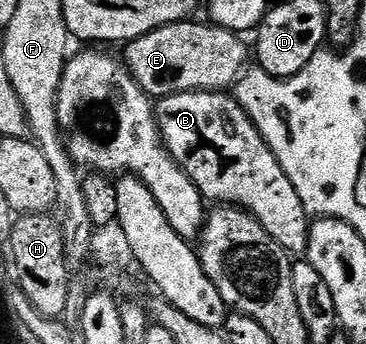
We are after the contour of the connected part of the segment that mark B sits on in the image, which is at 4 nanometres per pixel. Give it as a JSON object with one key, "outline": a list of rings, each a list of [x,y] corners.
{"outline":[[[224,91],[176,92],[174,96],[160,97],[155,111],[165,149],[206,201],[217,200],[213,202],[221,206],[244,208],[259,222],[259,226],[263,226],[263,230],[267,230],[267,234],[271,234],[281,249],[290,254],[304,253],[309,241],[310,217],[299,194],[295,194],[295,186],[291,186],[291,178],[287,178],[283,166],[279,166],[275,154],[232,95]]]}

